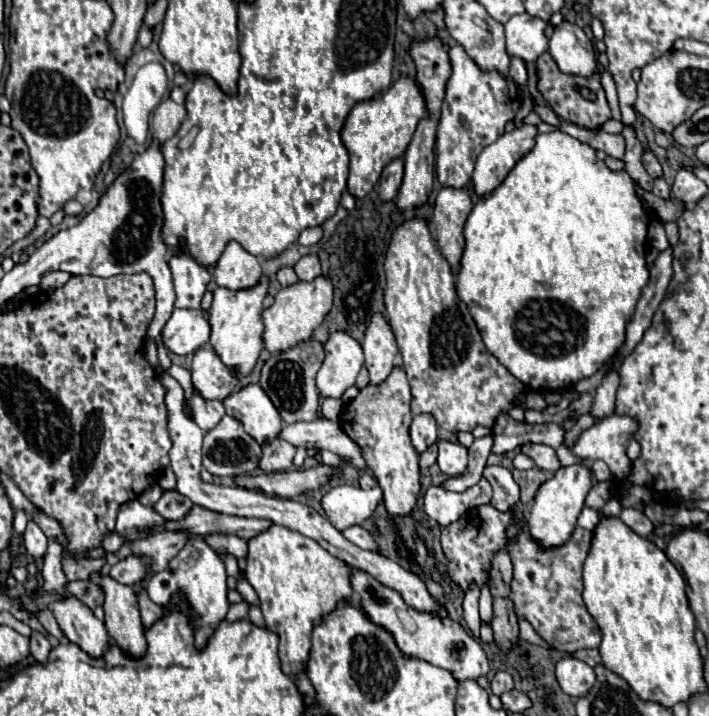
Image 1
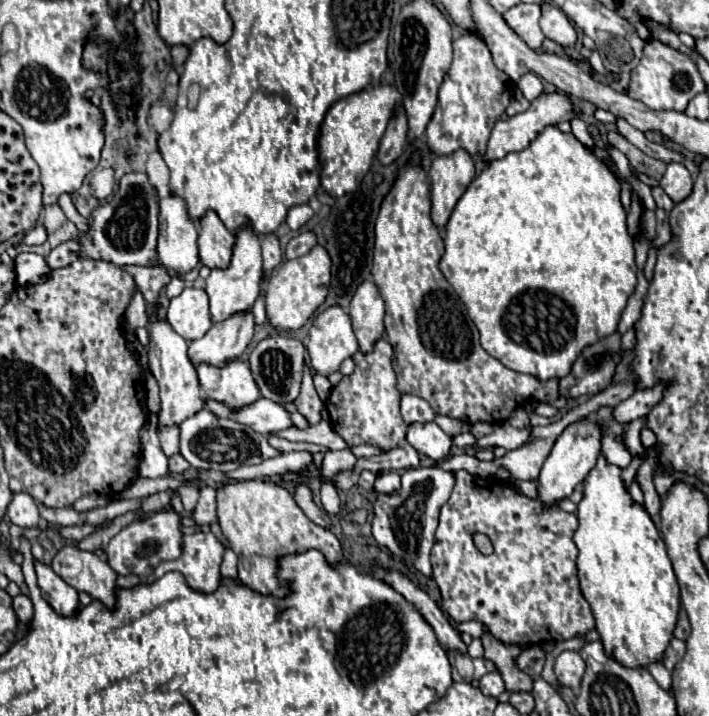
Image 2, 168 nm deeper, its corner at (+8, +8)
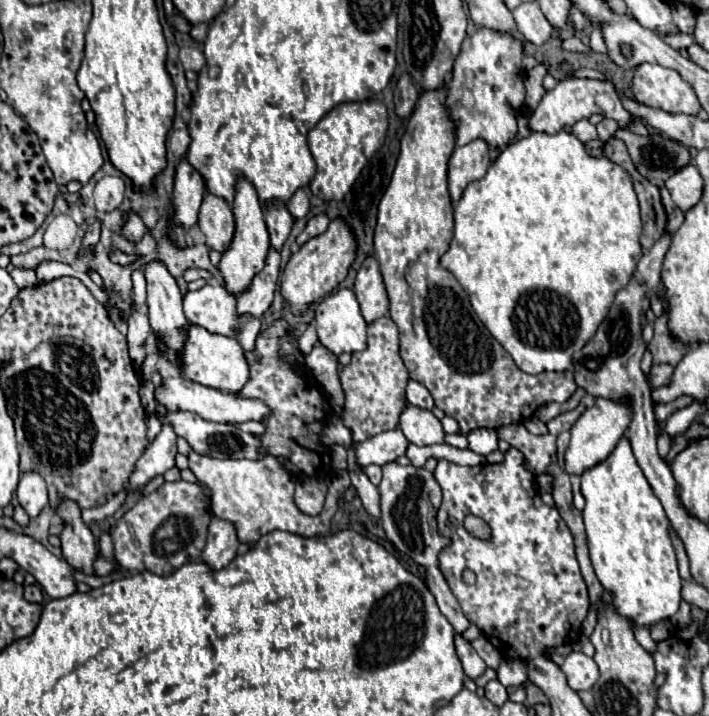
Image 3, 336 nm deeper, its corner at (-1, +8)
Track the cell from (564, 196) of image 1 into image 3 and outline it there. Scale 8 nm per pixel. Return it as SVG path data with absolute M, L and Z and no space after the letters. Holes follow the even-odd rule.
M561 130L557 134L545 134L545 132L533 132L527 138L517 138L513 140L499 156L497 160L489 166L487 174L471 182L459 202L455 202L455 236L449 244L449 250L441 256L439 266L449 270L461 288L467 292L469 302L473 310L477 312L479 320L487 326L487 330L499 340L499 344L513 356L515 364L527 372L527 374L539 374L543 370L571 370L571 356L587 340L595 334L595 328L599 326L599 320L607 316L607 308L611 306L611 300L615 298L615 292L627 284L631 278L631 272L635 272L635 266L641 258L641 244L639 244L639 234L641 234L641 216L639 216L639 202L637 194L633 190L633 180L623 168L617 164L611 164L611 160L595 158L589 156L583 142L579 142L573 134Z

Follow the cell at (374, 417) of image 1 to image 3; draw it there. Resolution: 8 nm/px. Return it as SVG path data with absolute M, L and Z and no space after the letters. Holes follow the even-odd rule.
M389 316L377 318L367 330L369 344L361 352L353 352L351 362L341 370L341 384L345 390L343 422L353 430L353 440L361 442L385 428L399 426L399 412L407 406L405 386L409 382L407 368L399 356L399 332Z

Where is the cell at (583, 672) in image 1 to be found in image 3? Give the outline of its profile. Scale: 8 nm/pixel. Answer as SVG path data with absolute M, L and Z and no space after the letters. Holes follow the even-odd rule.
M571 652L567 658L565 658L565 664L561 666L565 676L567 676L567 682L573 690L591 690L593 684L597 682L599 678L599 672L597 672L597 664L593 658L585 656L583 652Z

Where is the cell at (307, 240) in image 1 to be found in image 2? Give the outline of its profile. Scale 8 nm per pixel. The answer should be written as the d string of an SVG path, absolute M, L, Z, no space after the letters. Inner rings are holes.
M308 204L294 206L294 208L290 208L290 212L288 212L286 224L288 224L292 230L300 230L312 216L314 216L314 212L312 212L312 208L310 208Z

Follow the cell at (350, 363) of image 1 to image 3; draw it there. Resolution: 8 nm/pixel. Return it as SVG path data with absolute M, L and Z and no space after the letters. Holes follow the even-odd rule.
M341 288L329 294L327 298L323 298L321 304L315 308L315 320L317 320L319 342L333 354L339 356L341 352L357 352L357 350L367 348L367 322L361 316L359 302L353 290Z

